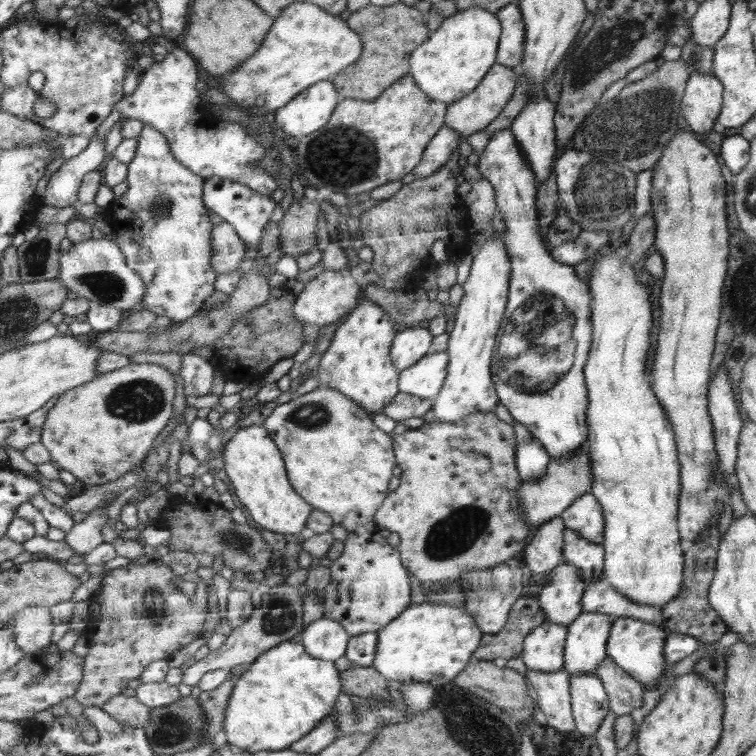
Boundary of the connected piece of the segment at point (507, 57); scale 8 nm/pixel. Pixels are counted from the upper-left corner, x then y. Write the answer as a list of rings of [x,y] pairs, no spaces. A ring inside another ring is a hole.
[[[510,3],[494,13],[500,21],[500,40],[496,63],[519,70],[525,58],[525,21],[517,3]]]

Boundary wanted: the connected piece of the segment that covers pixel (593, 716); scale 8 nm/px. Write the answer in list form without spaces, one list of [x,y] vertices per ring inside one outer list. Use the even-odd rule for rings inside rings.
[[[570,674],[573,696],[573,717],[578,732],[592,736],[609,713],[608,695],[597,674]]]

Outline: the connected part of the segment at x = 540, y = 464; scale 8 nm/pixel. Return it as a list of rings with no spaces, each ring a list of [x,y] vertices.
[[[514,421],[514,428],[518,428],[518,439],[522,440],[522,448],[518,450],[518,472],[522,472],[522,480],[538,480],[546,474],[552,460],[542,444],[533,436],[524,424]]]

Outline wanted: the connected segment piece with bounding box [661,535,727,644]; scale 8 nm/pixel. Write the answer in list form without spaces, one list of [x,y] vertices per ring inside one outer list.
[[[711,535],[703,542],[687,545],[686,554],[684,554],[684,580],[680,591],[661,609],[662,617],[666,621],[667,632],[694,636],[702,644],[716,642],[727,632],[718,611],[710,606],[708,600],[708,592],[716,570],[718,544],[718,536]]]

